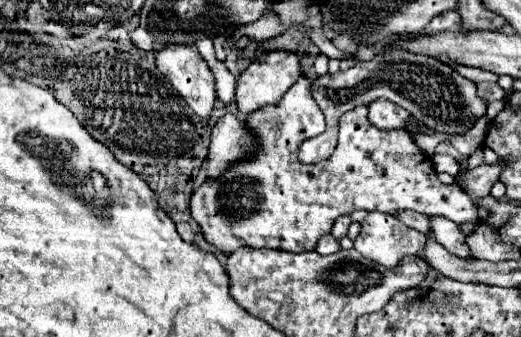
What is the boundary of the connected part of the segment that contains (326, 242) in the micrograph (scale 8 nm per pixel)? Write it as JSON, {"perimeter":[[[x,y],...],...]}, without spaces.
{"perimeter":[[[325,234],[325,236],[321,236],[319,238],[319,242],[317,242],[317,246],[315,246],[315,250],[319,252],[319,254],[331,254],[331,252],[337,252],[341,246],[339,246],[339,242],[331,236],[331,234]]]}

